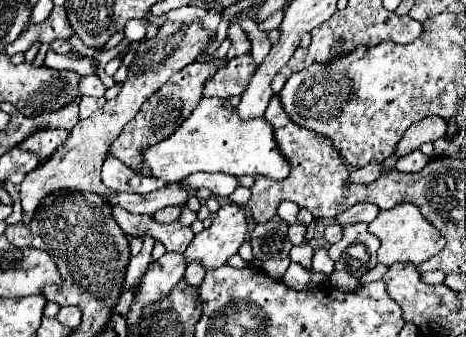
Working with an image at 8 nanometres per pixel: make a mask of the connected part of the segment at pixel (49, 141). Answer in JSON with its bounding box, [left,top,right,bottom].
[19,129,69,161]

